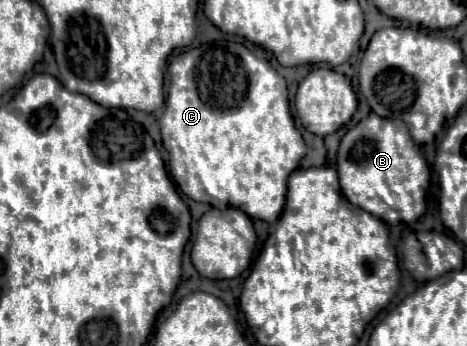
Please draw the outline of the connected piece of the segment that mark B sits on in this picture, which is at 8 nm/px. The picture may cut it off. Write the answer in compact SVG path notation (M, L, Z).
M370 113L342 137L336 165L346 199L374 217L396 225L412 223L426 211L430 167L402 121L384 119Z

